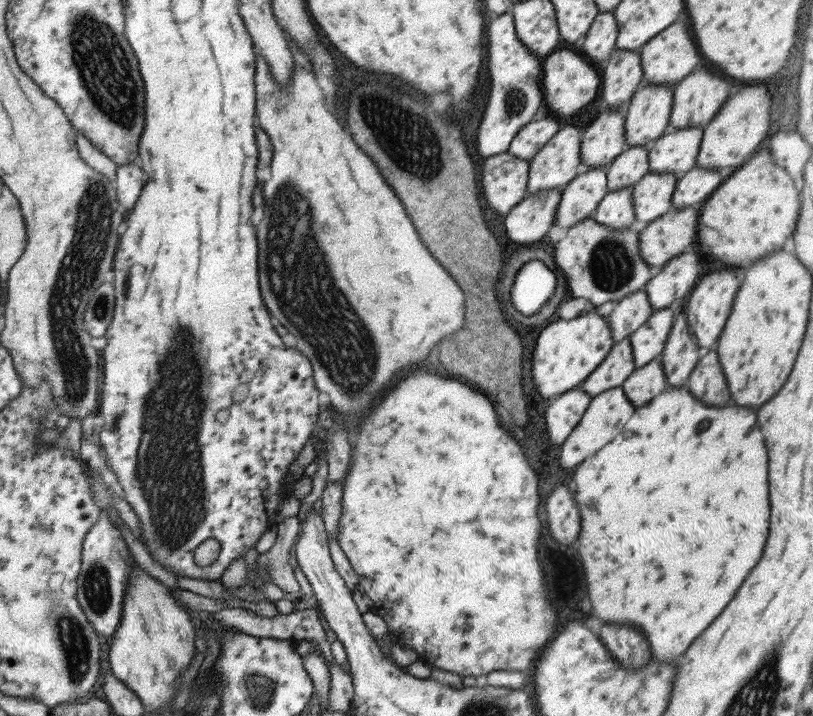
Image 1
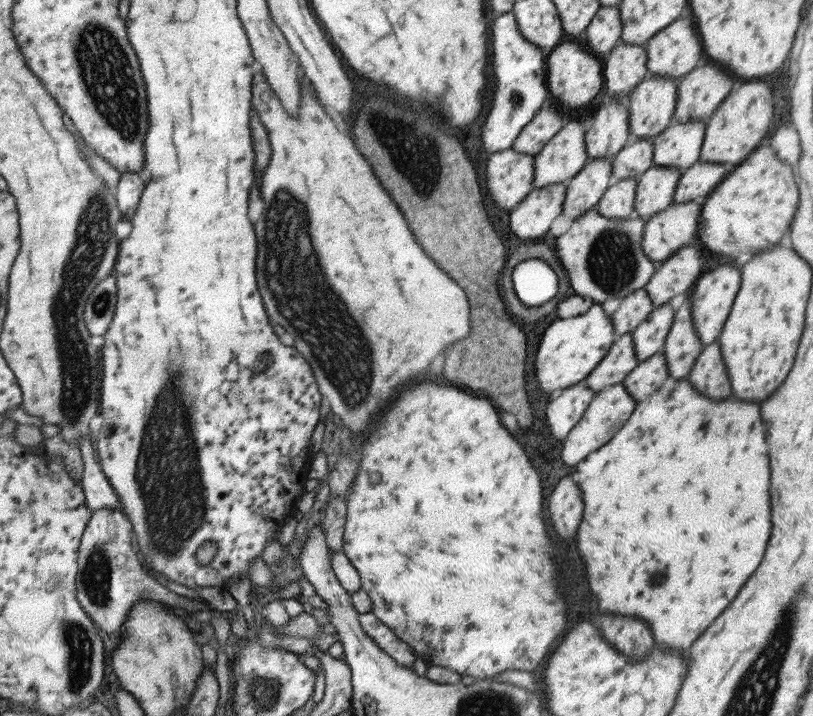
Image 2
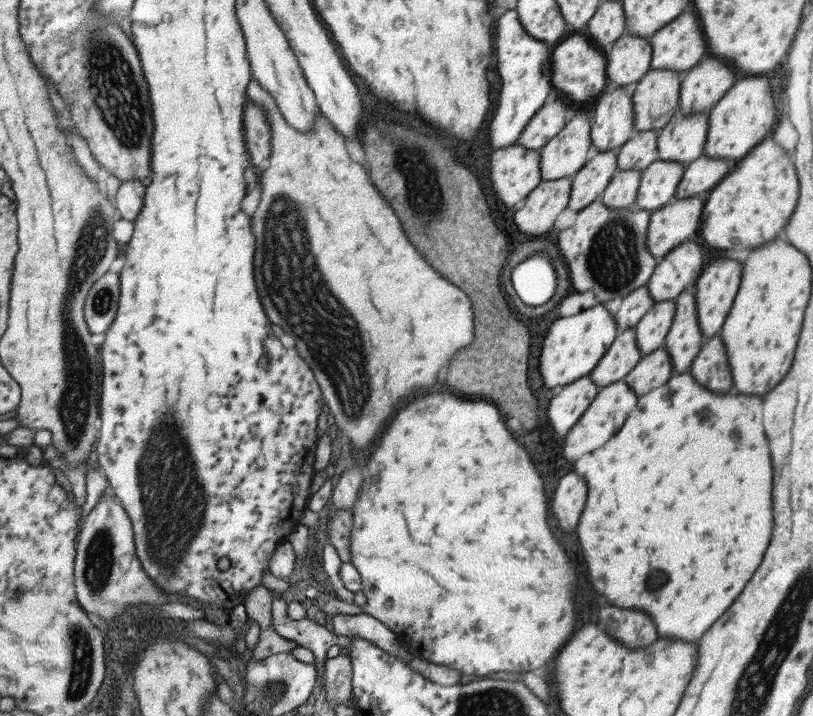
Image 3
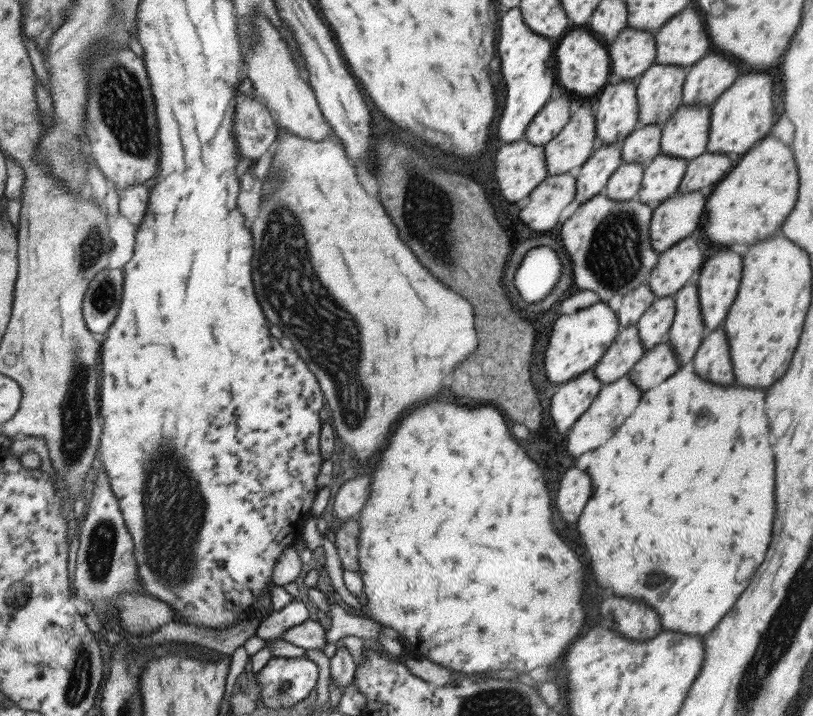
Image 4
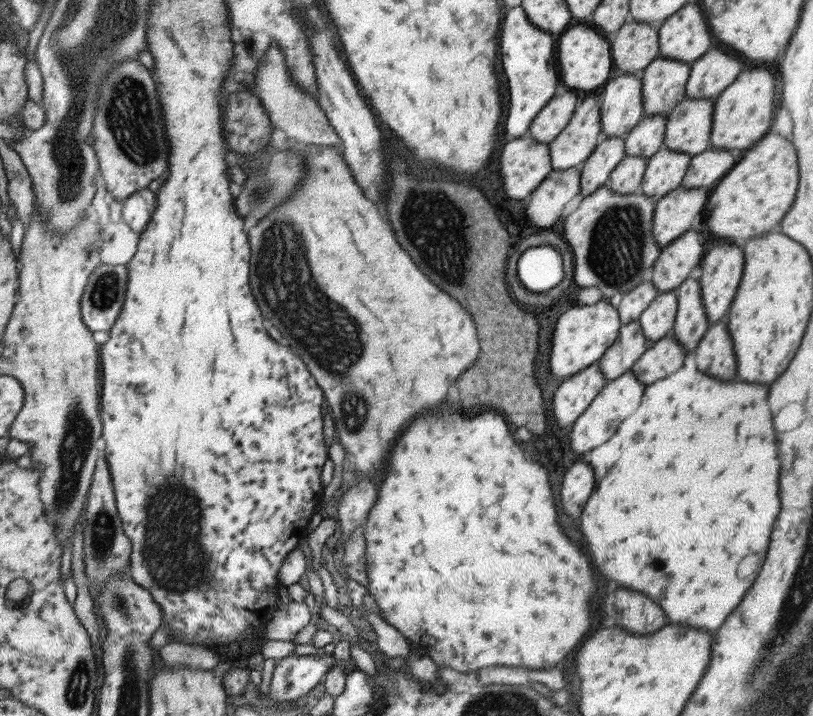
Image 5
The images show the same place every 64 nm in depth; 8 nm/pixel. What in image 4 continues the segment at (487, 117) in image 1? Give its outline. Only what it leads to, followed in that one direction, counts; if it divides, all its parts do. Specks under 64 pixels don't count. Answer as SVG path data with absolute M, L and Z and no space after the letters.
M518 7L507 10L498 20L499 40L495 48L501 60L501 76L505 82L505 104L495 124L495 138L507 144L522 138L531 119L549 100L552 88L556 86L555 60L550 39L531 32L522 20Z

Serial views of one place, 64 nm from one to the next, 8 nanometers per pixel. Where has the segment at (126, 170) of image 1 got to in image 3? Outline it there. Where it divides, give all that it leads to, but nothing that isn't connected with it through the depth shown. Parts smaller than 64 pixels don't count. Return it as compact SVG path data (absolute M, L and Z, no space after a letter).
M139 179L121 181L113 198L114 208L120 218L133 222L141 210L146 182Z

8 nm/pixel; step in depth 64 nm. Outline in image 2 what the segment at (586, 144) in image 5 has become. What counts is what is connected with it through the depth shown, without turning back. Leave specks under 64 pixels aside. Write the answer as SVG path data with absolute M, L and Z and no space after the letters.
M567 120L534 155L532 186L567 182L586 165L583 125Z

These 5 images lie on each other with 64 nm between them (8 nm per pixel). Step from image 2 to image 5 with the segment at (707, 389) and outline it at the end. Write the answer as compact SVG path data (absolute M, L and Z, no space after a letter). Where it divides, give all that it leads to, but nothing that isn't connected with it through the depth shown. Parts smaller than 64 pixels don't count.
M725 317L709 325L691 355L697 371L707 376L721 380L731 380L735 376L735 356Z

